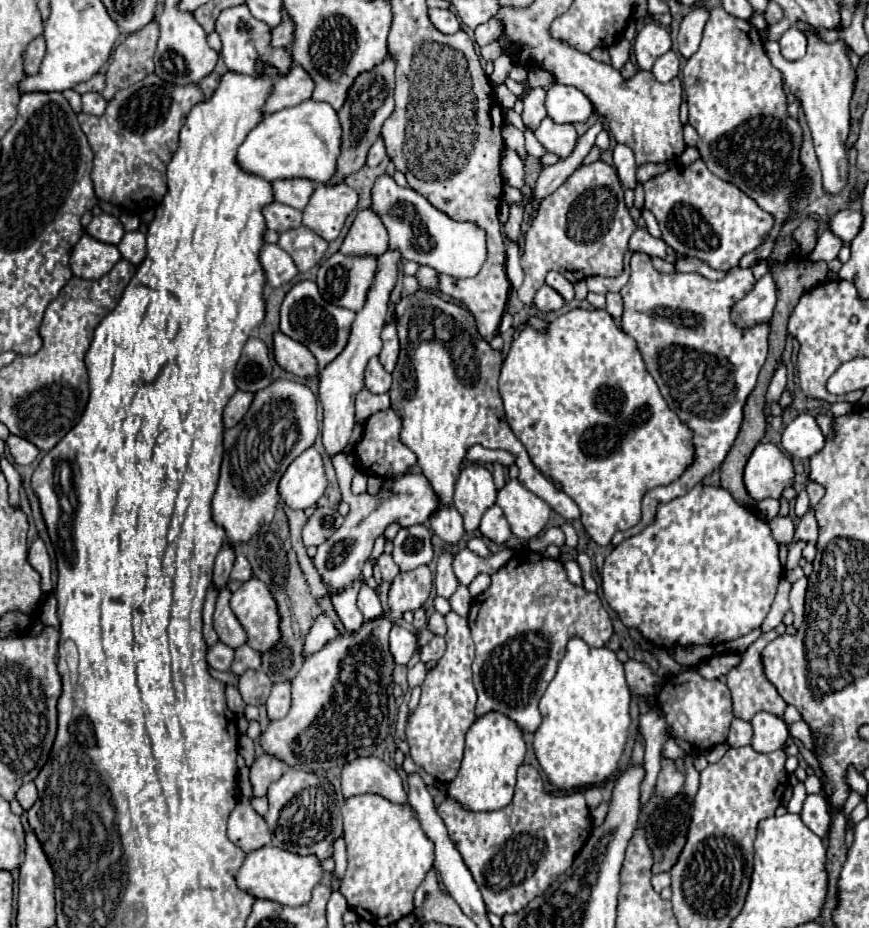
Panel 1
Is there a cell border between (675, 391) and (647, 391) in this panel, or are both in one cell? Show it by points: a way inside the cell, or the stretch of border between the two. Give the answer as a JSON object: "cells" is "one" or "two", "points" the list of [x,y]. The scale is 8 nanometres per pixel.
{"cells":"two","points":[[690,428],[680,420],[680,417],[670,408],[666,399],[662,396],[654,377],[646,368],[646,363],[641,353]]}

